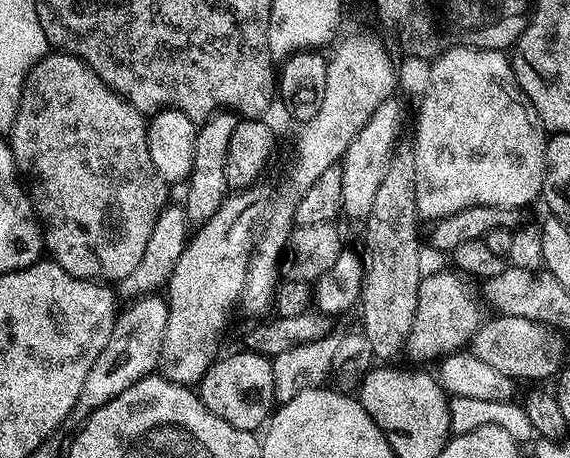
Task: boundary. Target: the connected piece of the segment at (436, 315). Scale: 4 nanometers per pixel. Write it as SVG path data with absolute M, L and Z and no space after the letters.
M455 269L425 273L418 288L417 314L408 336L407 353L416 358L433 358L455 354L472 341L472 337L485 325L486 317L480 311L480 298L476 295L477 283L467 274Z

